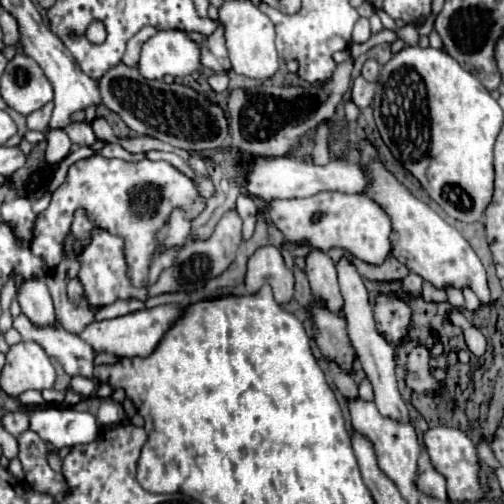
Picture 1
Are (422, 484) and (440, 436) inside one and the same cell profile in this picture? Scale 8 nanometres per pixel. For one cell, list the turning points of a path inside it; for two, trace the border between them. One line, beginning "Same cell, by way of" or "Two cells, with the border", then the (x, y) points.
Two cells, with the border (422, 448), (425, 449), (427, 455), (430, 457), (430, 462), (432, 463), (432, 466), (434, 466), (434, 468), (446, 479), (448, 500)

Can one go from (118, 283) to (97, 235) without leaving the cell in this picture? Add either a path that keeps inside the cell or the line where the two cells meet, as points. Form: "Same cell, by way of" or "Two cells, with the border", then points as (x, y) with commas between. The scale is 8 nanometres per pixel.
Same cell, by way of (105, 273), (105, 254)

